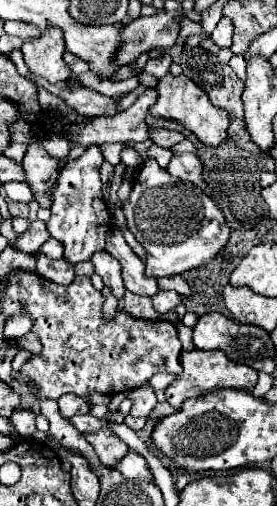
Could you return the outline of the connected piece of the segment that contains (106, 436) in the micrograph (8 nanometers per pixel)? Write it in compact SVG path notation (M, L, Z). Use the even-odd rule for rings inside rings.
M100 428L100 430L88 432L84 436L94 446L96 454L104 466L112 466L112 462L116 462L116 458L120 458L120 454L124 454L124 450L128 450L128 446L116 434L112 434L108 428Z

